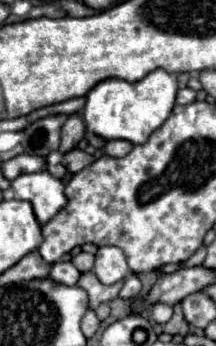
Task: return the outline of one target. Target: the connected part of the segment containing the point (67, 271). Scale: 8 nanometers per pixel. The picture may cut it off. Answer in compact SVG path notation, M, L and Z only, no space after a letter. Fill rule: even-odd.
M56 262L48 274L50 280L64 284L64 286L74 286L80 278L80 272L70 264L70 262Z

